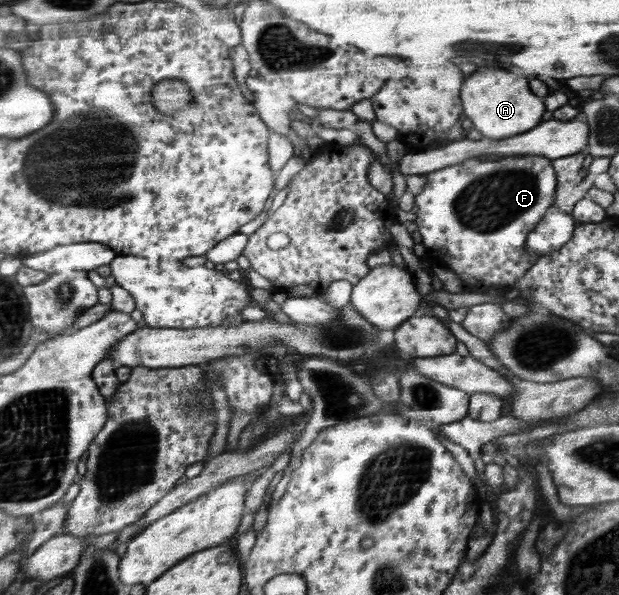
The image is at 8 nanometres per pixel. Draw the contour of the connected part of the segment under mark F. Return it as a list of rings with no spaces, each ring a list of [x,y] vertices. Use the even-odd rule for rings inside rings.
[[[514,155],[498,160],[474,157],[425,177],[423,190],[415,196],[415,222],[422,235],[421,243],[435,263],[452,270],[462,279],[464,291],[488,293],[493,288],[510,289],[528,274],[529,268],[542,255],[526,251],[526,238],[554,204],[557,174],[553,159],[538,155]]]

